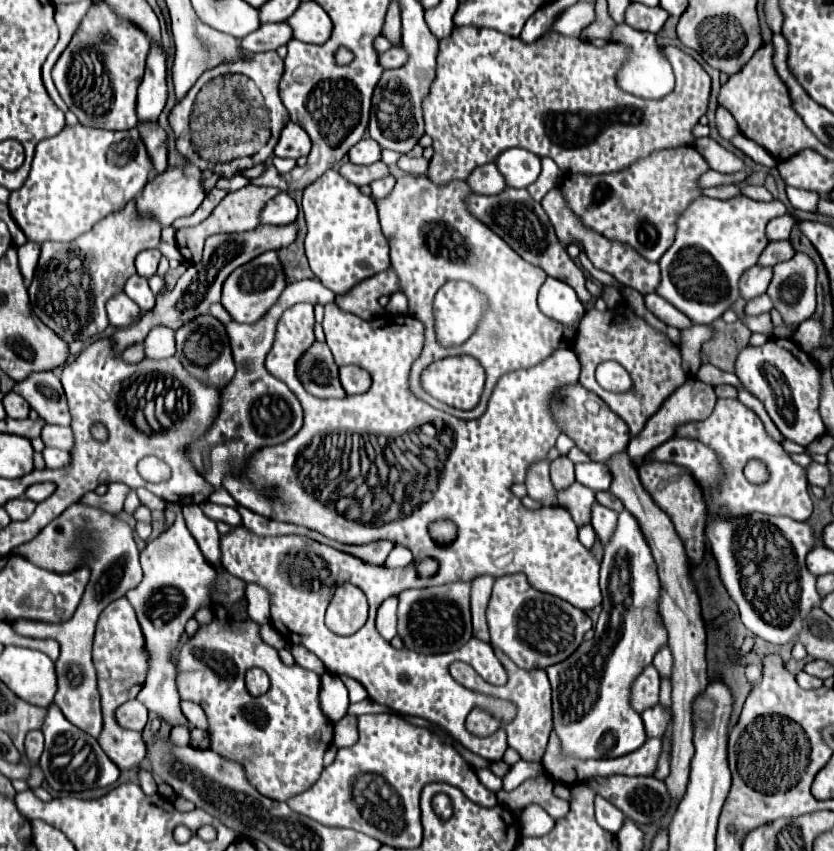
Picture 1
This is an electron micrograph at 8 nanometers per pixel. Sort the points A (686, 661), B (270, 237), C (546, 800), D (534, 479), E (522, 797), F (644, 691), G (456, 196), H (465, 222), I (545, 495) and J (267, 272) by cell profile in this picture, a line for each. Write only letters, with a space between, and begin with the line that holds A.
A
B
C E
D I
F
G H
J

